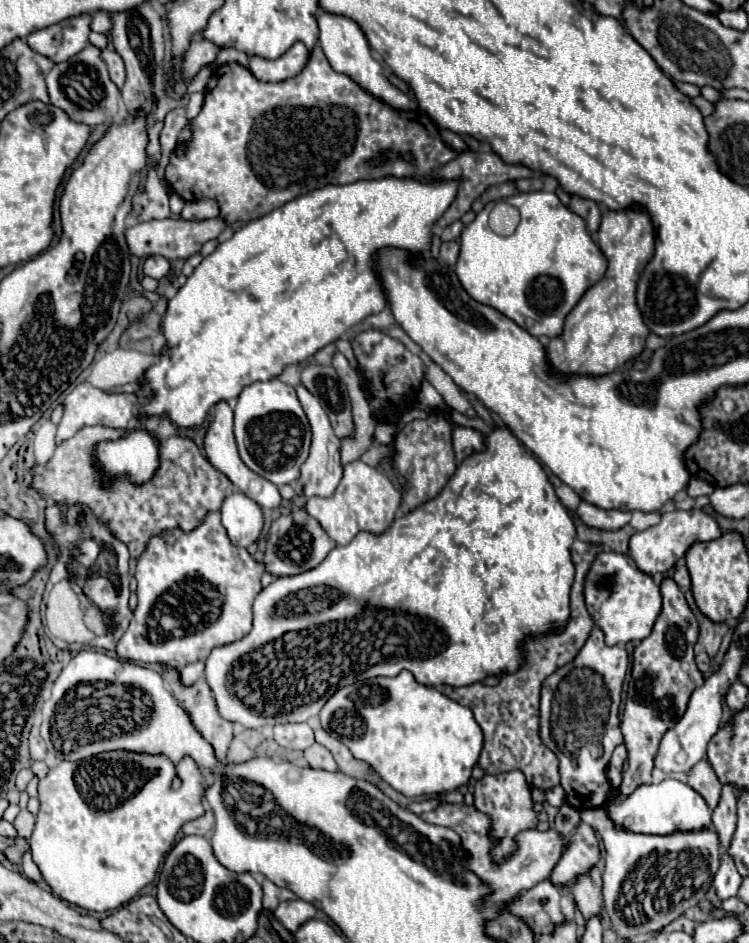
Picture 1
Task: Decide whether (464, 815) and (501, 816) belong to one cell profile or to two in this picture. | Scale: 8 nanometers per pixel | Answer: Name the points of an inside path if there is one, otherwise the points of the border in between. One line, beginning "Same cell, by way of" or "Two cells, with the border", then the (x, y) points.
Two cells, with the border (473, 805), (492, 819), (492, 836), (498, 839), (498, 844), (496, 844), (492, 852), (493, 856)

